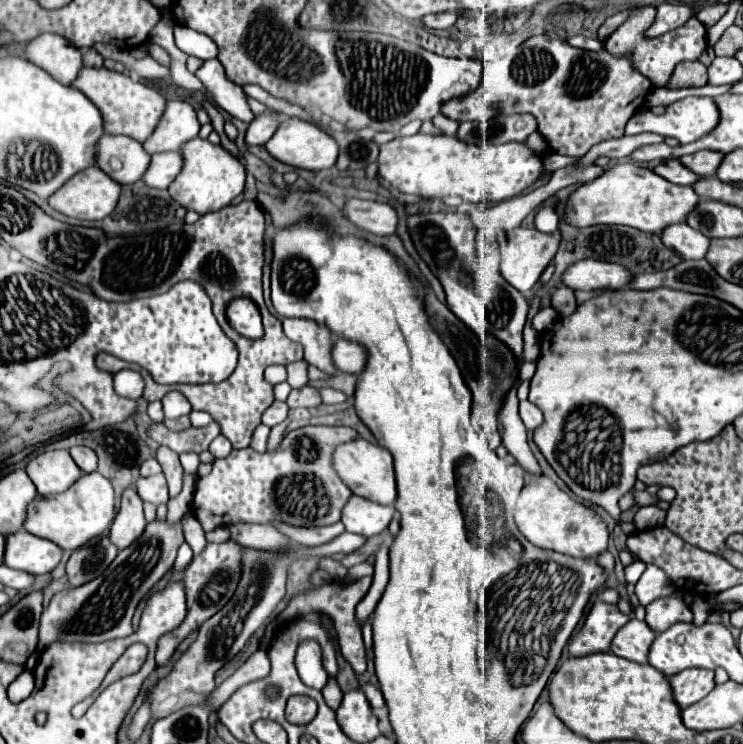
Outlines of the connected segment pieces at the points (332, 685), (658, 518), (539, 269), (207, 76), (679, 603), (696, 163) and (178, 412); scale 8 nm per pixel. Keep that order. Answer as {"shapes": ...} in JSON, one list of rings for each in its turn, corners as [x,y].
{"shapes":[[[[330,678],[330,682],[328,682],[328,685],[326,685],[321,692],[325,702],[332,710],[336,710],[336,708],[340,706],[344,694],[342,694],[342,690],[338,688],[338,684],[336,684],[334,678]]],[[[644,506],[636,512],[634,524],[638,526],[638,530],[648,530],[648,528],[654,528],[654,526],[662,526],[664,516],[666,516],[664,510],[660,510],[656,506]]],[[[516,228],[516,230],[508,232],[506,244],[502,246],[502,262],[500,262],[502,276],[520,292],[528,292],[530,288],[534,288],[534,284],[542,276],[544,268],[554,258],[554,256],[546,256],[546,254],[554,254],[556,250],[558,250],[558,234],[542,234],[536,230]]],[[[217,58],[204,61],[196,70],[196,78],[204,84],[206,94],[218,108],[226,110],[230,116],[242,122],[250,122],[254,118],[246,104],[244,90],[226,78],[224,68]]],[[[674,590],[670,596],[656,598],[646,606],[646,624],[654,632],[662,632],[674,622],[692,622],[692,612],[684,602],[684,592]]],[[[702,150],[702,152],[696,152],[696,154],[682,156],[680,162],[700,176],[716,176],[716,170],[722,164],[722,158],[724,158],[724,154],[720,154],[720,152]]],[[[178,392],[166,394],[166,396],[162,398],[162,404],[164,404],[164,414],[166,414],[166,418],[180,418],[180,416],[184,416],[184,414],[190,414],[190,410],[192,410],[190,402],[188,402],[182,394],[178,394]]]]}

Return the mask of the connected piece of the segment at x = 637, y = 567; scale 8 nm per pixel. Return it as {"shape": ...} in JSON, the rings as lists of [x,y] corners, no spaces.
{"shape":[[[634,560],[634,564],[630,564],[626,568],[626,582],[636,584],[640,580],[640,576],[644,574],[644,570],[646,570],[646,564],[642,560]]]}

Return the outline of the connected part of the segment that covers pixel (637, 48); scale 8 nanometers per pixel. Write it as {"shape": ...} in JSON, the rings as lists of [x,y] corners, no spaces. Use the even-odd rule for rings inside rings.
{"shape":[[[645,6],[644,10],[632,14],[620,28],[616,28],[610,38],[606,40],[604,48],[610,52],[610,54],[616,54],[616,56],[628,56],[630,62],[634,62],[632,66],[642,72],[646,78],[652,80],[654,86],[662,88],[662,86],[668,86],[670,82],[670,76],[676,68],[676,64],[680,62],[686,62],[686,60],[698,60],[702,56],[702,52],[708,47],[706,39],[706,28],[697,20],[696,17],[690,18],[686,24],[672,32],[666,32],[658,38],[646,38],[646,28],[648,28],[656,17],[657,10],[654,6]]]}

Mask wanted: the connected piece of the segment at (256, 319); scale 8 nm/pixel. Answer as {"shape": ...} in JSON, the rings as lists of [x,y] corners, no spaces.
{"shape":[[[246,298],[232,300],[228,306],[228,322],[244,338],[262,338],[264,336],[260,312],[252,300],[246,300]]]}

